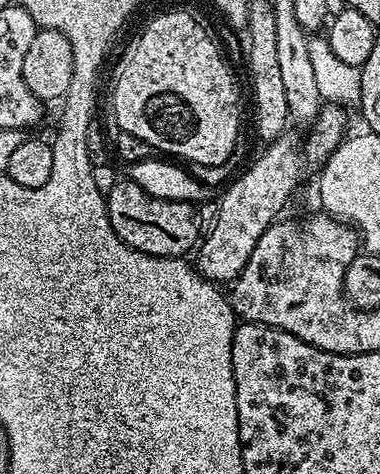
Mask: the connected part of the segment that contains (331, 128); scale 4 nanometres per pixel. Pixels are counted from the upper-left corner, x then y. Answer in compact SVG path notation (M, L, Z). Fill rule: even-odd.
M325 105L316 121L311 123L309 130L312 131L304 142L304 150L296 150L288 136L280 137L267 147L268 151L224 195L219 196L218 224L207 231L198 246L198 269L209 282L231 284L236 281L236 277L246 268L250 252L254 252L254 244L258 244L262 232L266 232L266 228L279 215L276 213L291 200L296 185L304 178L308 162L324 164L346 138L344 110L339 105L331 105Z

